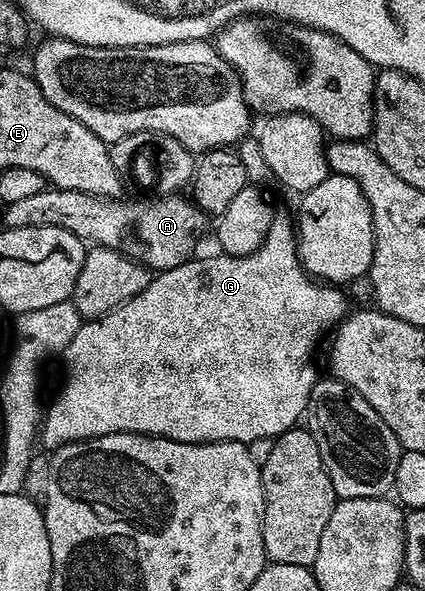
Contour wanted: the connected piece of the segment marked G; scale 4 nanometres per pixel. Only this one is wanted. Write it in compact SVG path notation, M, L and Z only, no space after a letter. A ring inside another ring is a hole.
M277 212L273 216L272 222L270 223L270 231L266 235L264 245L258 247L258 251L254 251L250 255L245 257L229 257L227 255L219 255L220 257L208 257L205 261L196 261L197 259L190 259L186 263L182 263L178 267L173 269L165 269L157 272L155 276L149 280L147 287L142 291L138 291L138 295L134 295L126 303L122 303L114 311L110 311L106 315L97 317L95 319L88 319L83 322L84 326L73 335L72 338L67 338L66 344L62 349L62 362L64 361L64 382L60 385L60 390L56 393L56 398L50 401L47 406L46 412L42 417L42 424L38 434L39 440L44 441L49 445L49 450L55 451L60 448L61 445L69 445L75 441L85 441L91 437L101 437L102 435L110 435L111 433L146 433L149 437L168 437L172 441L185 441L186 443L194 443L199 445L206 441L242 441L250 442L254 439L262 439L263 437L271 437L273 439L280 436L280 434L286 432L287 429L293 428L297 424L296 421L305 416L308 408L308 397L312 394L312 389L315 387L318 374L316 369L312 366L312 352L316 349L316 344L320 341L320 336L324 332L327 334L329 330L340 324L344 320L346 314L349 312L350 306L348 301L344 298L345 290L343 288L329 285L327 283L321 283L311 277L310 274L304 270L304 266L300 264L300 256L296 253L296 231L294 228L294 221L291 216L288 217L284 213Z

